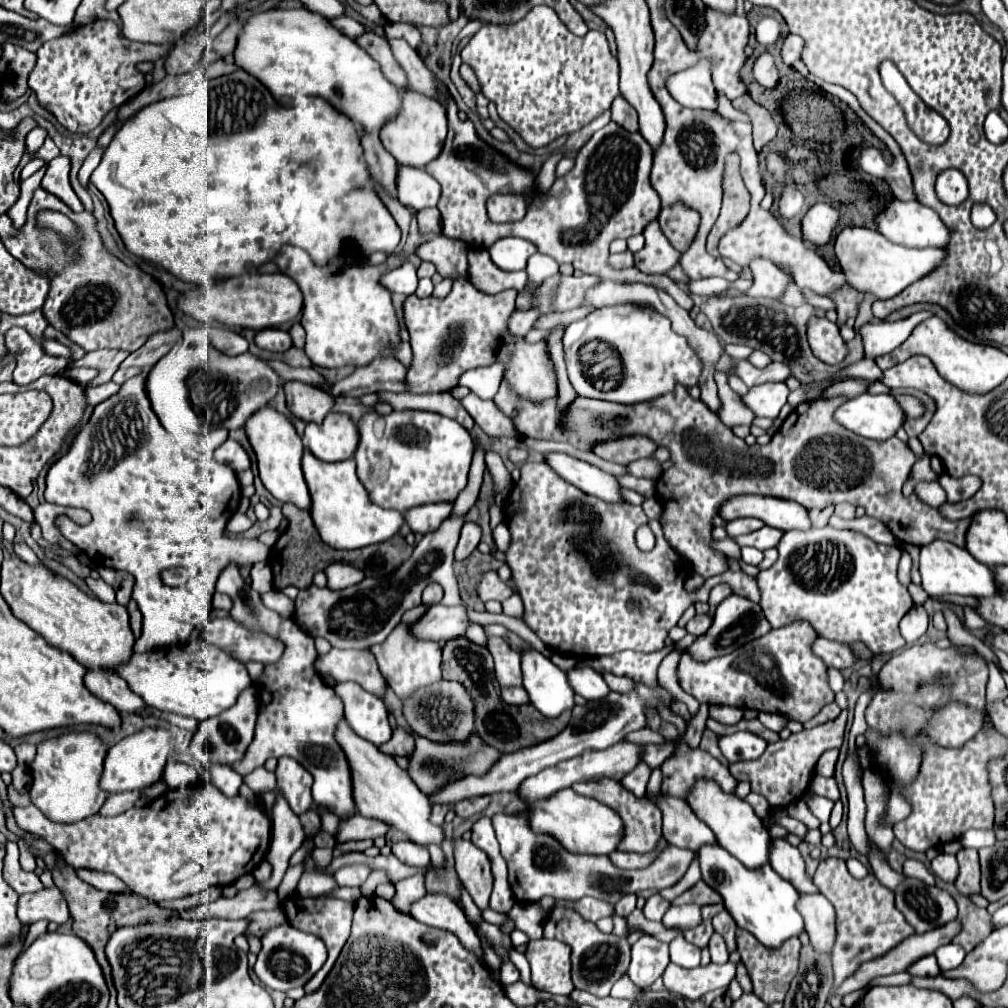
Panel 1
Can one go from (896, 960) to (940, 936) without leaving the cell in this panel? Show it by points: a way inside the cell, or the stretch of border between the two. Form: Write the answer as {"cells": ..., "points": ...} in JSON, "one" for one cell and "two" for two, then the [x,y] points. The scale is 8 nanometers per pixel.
{"cells":"one","points":[[918,945]]}

